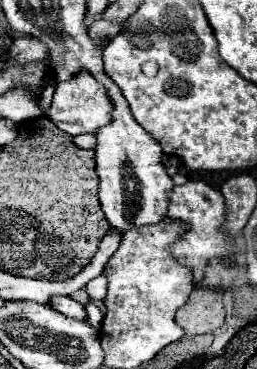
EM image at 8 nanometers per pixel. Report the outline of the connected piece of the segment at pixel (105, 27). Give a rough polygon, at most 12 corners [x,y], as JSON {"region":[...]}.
{"region":[[96,20],[88,26],[96,44],[108,42],[120,30],[114,22]]}

